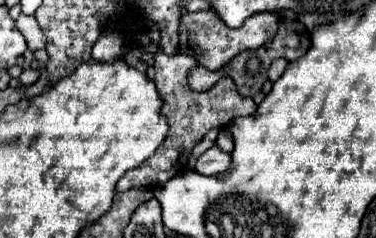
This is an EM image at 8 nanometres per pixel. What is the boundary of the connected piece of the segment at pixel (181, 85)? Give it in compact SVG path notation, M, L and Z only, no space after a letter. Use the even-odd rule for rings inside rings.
M156 53L154 55L154 83L156 83L156 91L162 99L162 115L166 117L170 129L168 135L164 139L164 143L156 149L156 153L152 157L148 157L142 167L136 167L132 171L128 171L116 185L118 191L128 191L134 187L152 187L152 185L162 185L168 179L172 179L174 175L178 175L180 171L172 171L174 165L180 165L182 159L186 159L192 151L192 147L210 131L210 129L220 129L220 127L228 127L232 123L232 119L236 117L248 117L256 113L256 103L250 97L242 97L234 85L234 81L230 77L222 77L210 91L206 93L196 93L188 87L188 71L192 67L196 67L198 63L194 61L194 57L190 55L166 55L166 53Z

